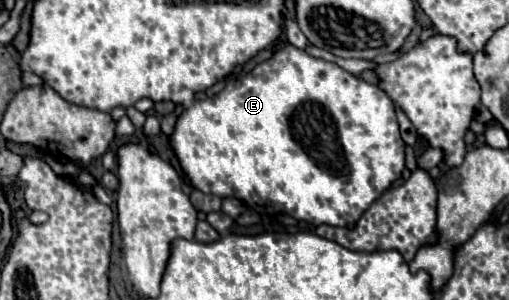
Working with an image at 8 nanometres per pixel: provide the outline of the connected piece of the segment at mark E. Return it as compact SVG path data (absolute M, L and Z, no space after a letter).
M294 45L276 51L246 77L228 81L212 99L186 109L170 137L192 185L208 195L236 197L254 211L286 213L312 225L344 227L360 215L404 171L404 141L392 99L372 83L344 71L336 63L316 59Z

